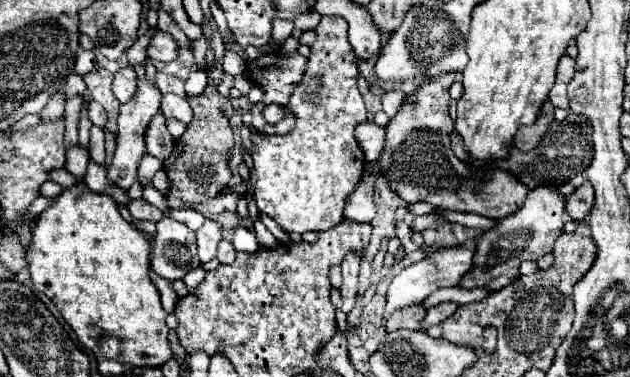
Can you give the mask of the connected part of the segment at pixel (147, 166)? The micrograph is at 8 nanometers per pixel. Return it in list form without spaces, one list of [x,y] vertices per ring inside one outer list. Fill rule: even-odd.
[[[143,154],[141,164],[139,164],[139,182],[141,182],[143,186],[145,186],[145,184],[151,184],[155,172],[161,170],[161,168],[163,168],[163,164],[161,164],[157,158],[153,158],[153,156],[149,156],[149,154]]]

